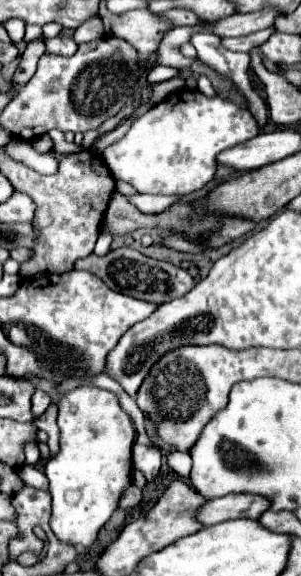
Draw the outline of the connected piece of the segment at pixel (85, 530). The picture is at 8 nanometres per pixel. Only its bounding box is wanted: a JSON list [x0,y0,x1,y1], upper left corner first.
[24,374,134,548]

